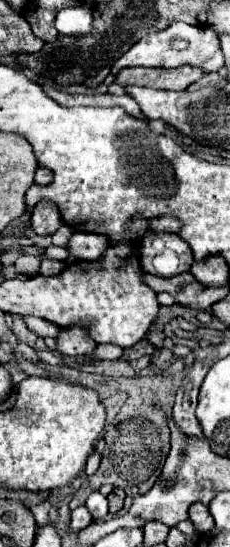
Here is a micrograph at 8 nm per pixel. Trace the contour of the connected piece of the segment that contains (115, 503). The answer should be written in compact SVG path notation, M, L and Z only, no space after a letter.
M114 488L110 492L110 496L108 496L108 502L110 502L110 512L112 514L120 512L120 508L124 506L124 492L122 492L122 488Z

